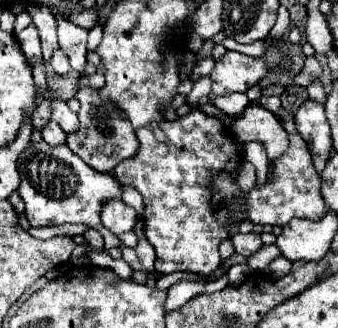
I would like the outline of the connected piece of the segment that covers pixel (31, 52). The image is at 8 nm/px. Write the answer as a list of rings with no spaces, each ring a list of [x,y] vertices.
[[[30,24],[26,30],[22,30],[22,34],[18,34],[20,46],[28,58],[30,64],[34,64],[36,60],[42,60],[42,52],[40,52],[40,36],[34,24]]]

